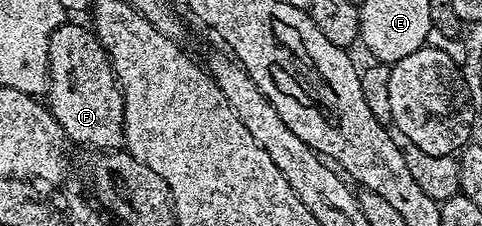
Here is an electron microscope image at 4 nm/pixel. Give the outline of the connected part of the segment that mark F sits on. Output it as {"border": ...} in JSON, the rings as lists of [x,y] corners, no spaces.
{"border":[[[67,22],[50,35],[46,59],[48,92],[50,90],[48,107],[71,145],[83,144],[93,150],[118,150],[126,143],[122,89],[118,86],[106,48],[87,25],[86,28]]]}

